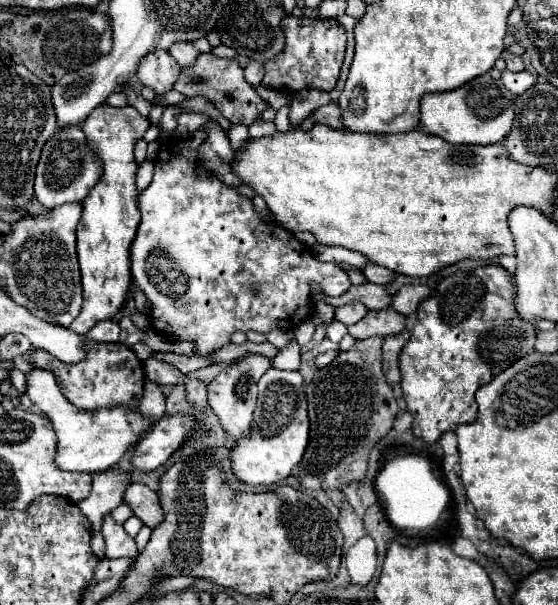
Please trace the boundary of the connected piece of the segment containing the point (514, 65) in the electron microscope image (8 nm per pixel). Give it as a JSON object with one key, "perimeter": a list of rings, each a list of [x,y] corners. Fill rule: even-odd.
{"perimeter":[[[509,50],[503,52],[503,60],[507,62],[507,70],[511,70],[511,72],[523,72],[523,70],[525,70],[525,62],[523,62],[523,58],[511,54]]]}

